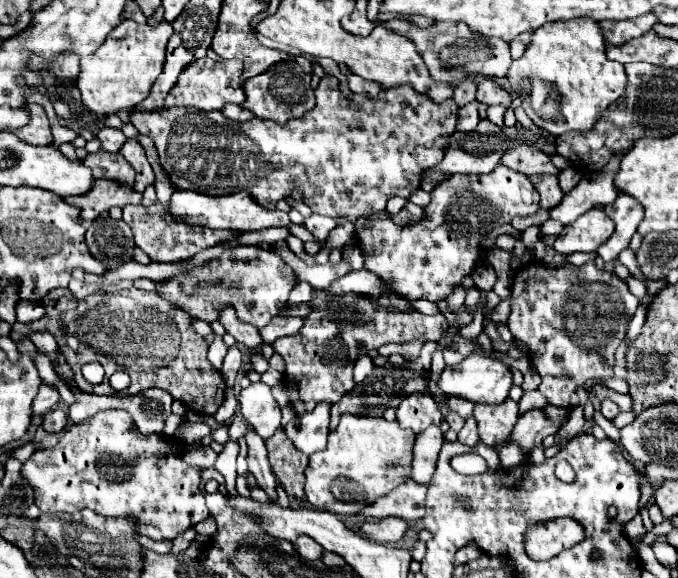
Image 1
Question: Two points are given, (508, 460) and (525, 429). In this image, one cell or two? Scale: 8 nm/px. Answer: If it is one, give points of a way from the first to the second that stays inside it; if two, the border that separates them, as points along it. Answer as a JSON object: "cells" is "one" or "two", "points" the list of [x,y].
{"cells":"two","points":[[509,440],[510,442],[514,442],[516,446],[520,446],[520,450],[522,450],[522,452],[524,452],[524,454],[528,456]]}

